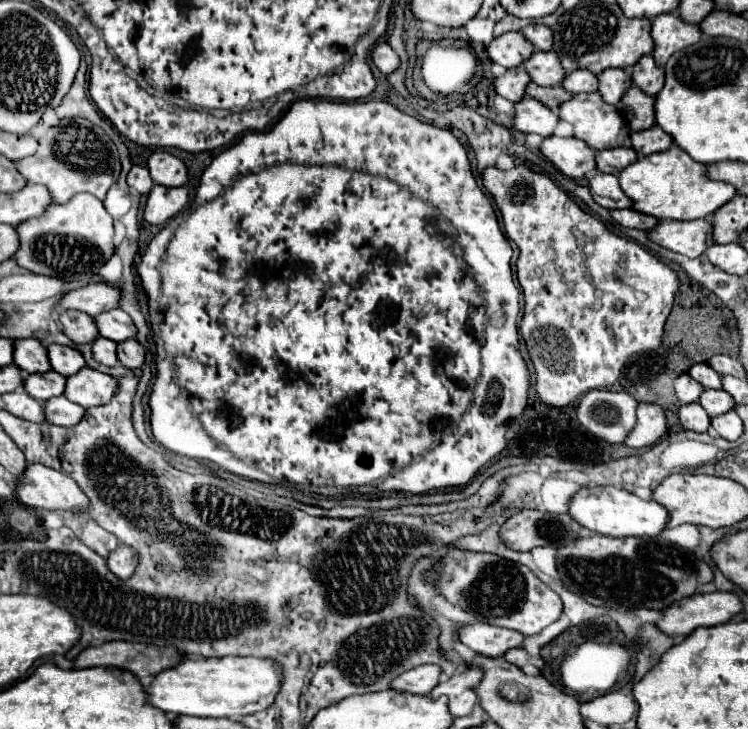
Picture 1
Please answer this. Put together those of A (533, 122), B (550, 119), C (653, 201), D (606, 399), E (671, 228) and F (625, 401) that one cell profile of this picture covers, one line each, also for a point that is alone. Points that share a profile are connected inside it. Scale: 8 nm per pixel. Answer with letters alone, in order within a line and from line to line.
A B
C
D F
E

